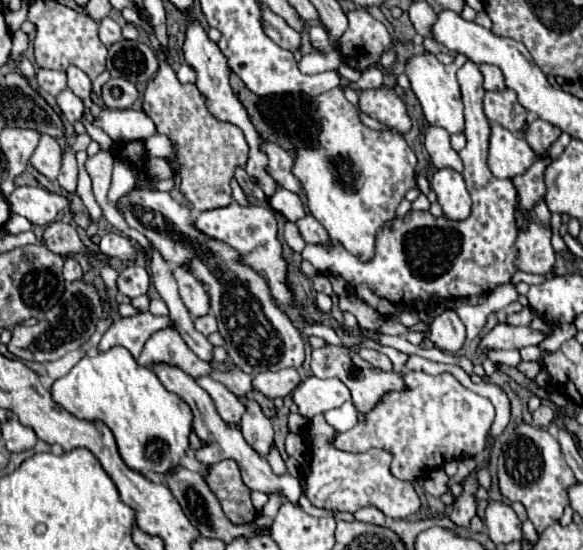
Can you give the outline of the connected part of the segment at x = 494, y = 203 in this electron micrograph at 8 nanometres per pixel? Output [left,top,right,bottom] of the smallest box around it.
[302,62,518,316]

